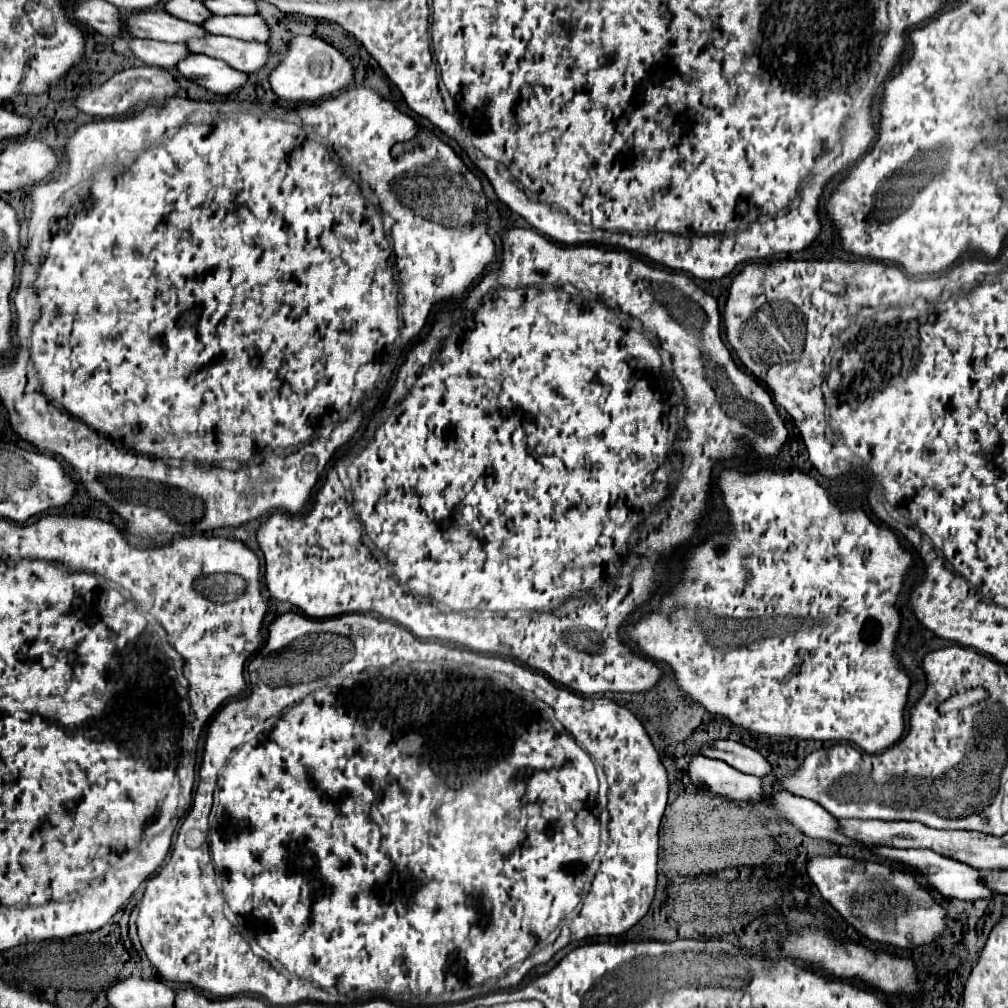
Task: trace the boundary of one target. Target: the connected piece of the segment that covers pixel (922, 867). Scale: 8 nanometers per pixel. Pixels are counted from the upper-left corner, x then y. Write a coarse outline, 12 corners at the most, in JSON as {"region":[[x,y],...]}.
{"region":[[876,847],[888,861],[916,867],[930,887],[962,901],[998,895],[984,873],[926,849]]}

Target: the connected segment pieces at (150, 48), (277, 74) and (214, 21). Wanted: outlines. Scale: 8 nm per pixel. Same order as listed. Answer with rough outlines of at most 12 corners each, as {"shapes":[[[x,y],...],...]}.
{"shapes":[[[132,39],[140,61],[174,69],[192,53],[184,43]],[[296,37],[270,73],[280,99],[344,91],[354,67],[330,43]],[[214,15],[204,23],[212,35],[242,41],[270,39],[260,15]]]}

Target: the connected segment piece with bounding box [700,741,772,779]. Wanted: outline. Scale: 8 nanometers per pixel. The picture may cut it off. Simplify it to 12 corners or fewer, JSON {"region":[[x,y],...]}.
{"region":[[714,741],[700,753],[760,779],[772,765],[736,741]]}

